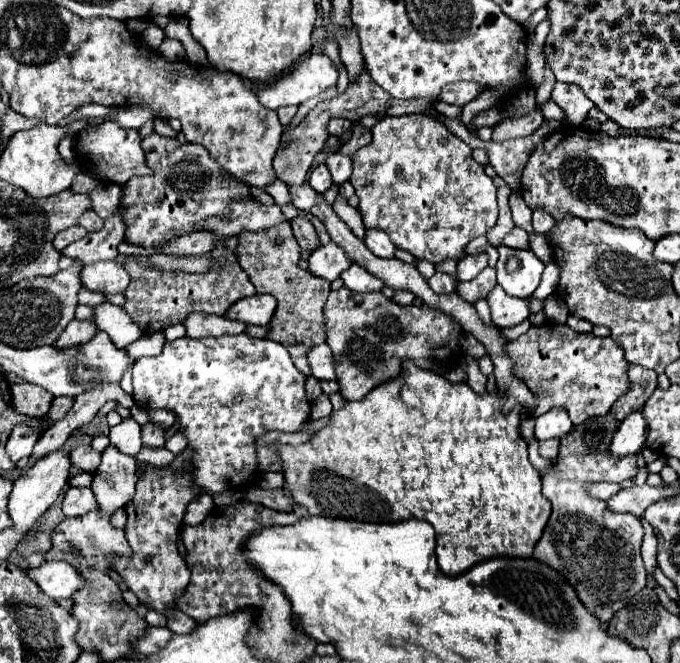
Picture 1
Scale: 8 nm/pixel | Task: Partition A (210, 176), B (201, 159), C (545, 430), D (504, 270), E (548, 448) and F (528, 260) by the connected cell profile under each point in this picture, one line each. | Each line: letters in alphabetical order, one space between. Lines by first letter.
A B
C
D F
E

